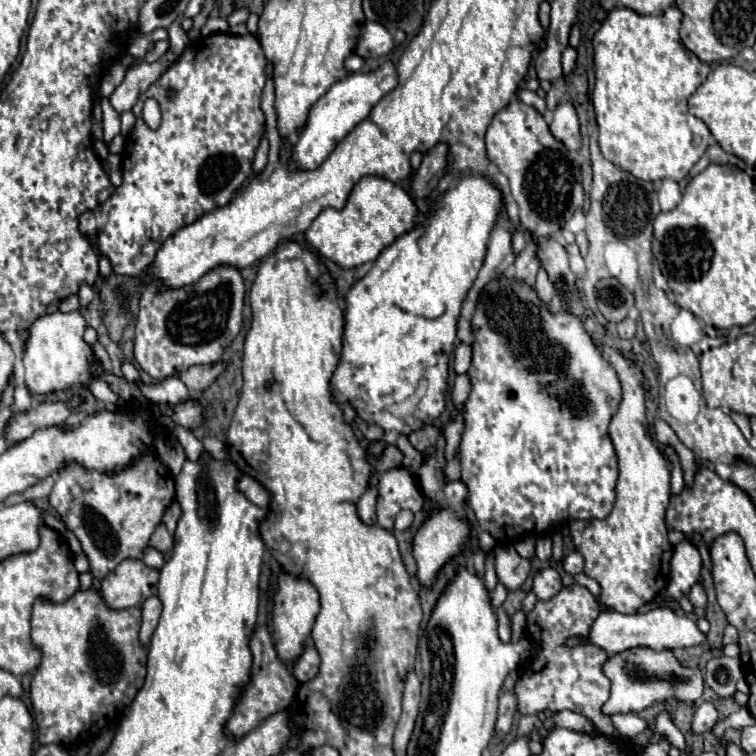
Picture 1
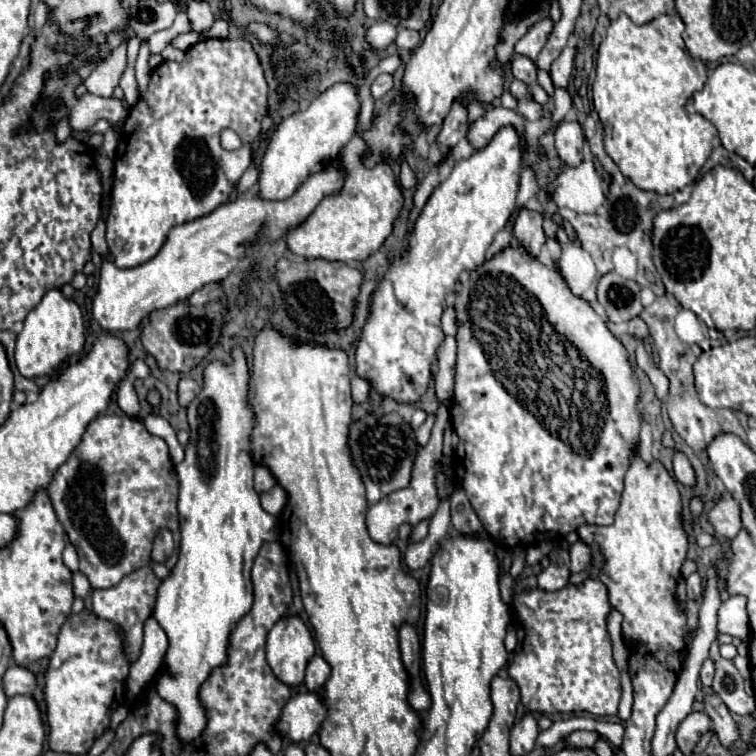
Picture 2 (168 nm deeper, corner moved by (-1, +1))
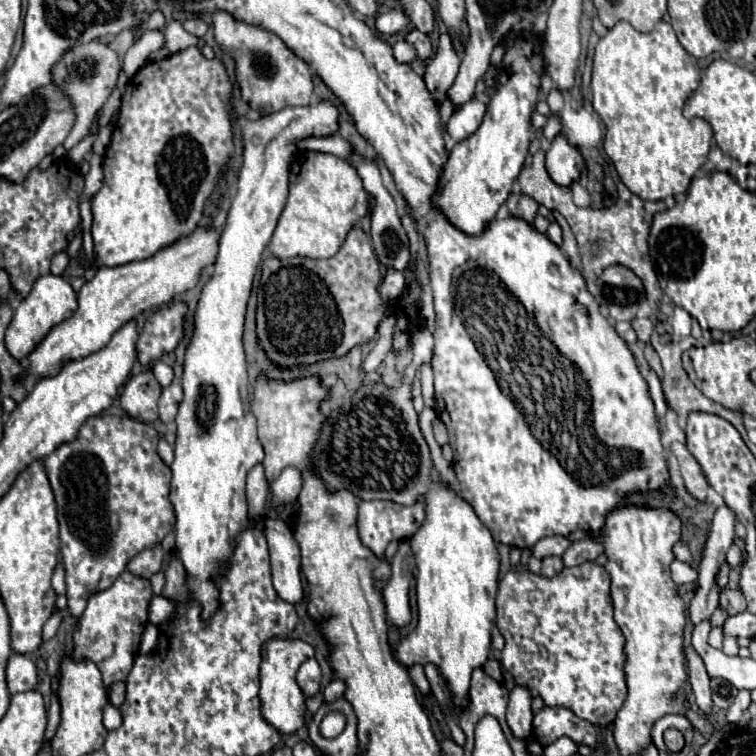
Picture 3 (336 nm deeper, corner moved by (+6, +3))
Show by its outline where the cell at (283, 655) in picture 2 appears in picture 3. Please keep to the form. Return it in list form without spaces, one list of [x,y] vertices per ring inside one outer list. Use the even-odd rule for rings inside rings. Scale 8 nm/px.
[[[268,639],[262,645],[260,665],[260,701],[264,719],[280,733],[294,733],[304,723],[304,693],[296,683],[296,673],[302,661],[314,657],[314,649],[300,639]]]

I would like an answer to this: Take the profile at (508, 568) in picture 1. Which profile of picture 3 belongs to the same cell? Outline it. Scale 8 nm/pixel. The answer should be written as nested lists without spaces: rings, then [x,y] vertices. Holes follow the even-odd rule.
[[[544,537],[532,547],[532,555],[536,559],[544,559],[548,555],[562,555],[568,549],[570,541],[566,537]]]

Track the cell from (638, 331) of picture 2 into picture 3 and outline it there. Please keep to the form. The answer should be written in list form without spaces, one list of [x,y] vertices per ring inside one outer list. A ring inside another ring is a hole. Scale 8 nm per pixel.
[[[636,317],[634,321],[632,321],[632,327],[634,327],[634,331],[636,331],[636,335],[638,335],[638,339],[640,341],[644,341],[644,343],[648,343],[648,339],[650,339],[650,335],[652,335],[652,323],[650,323],[650,319],[646,319],[646,317]]]

